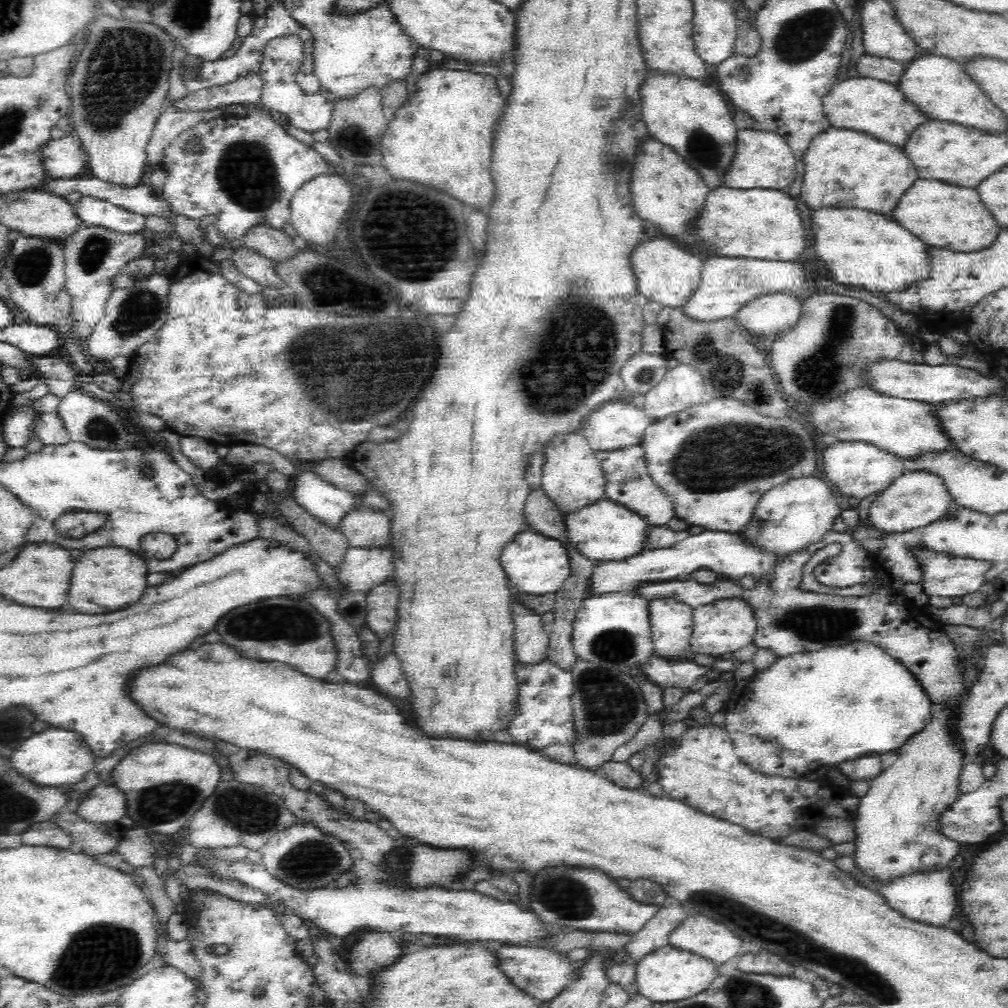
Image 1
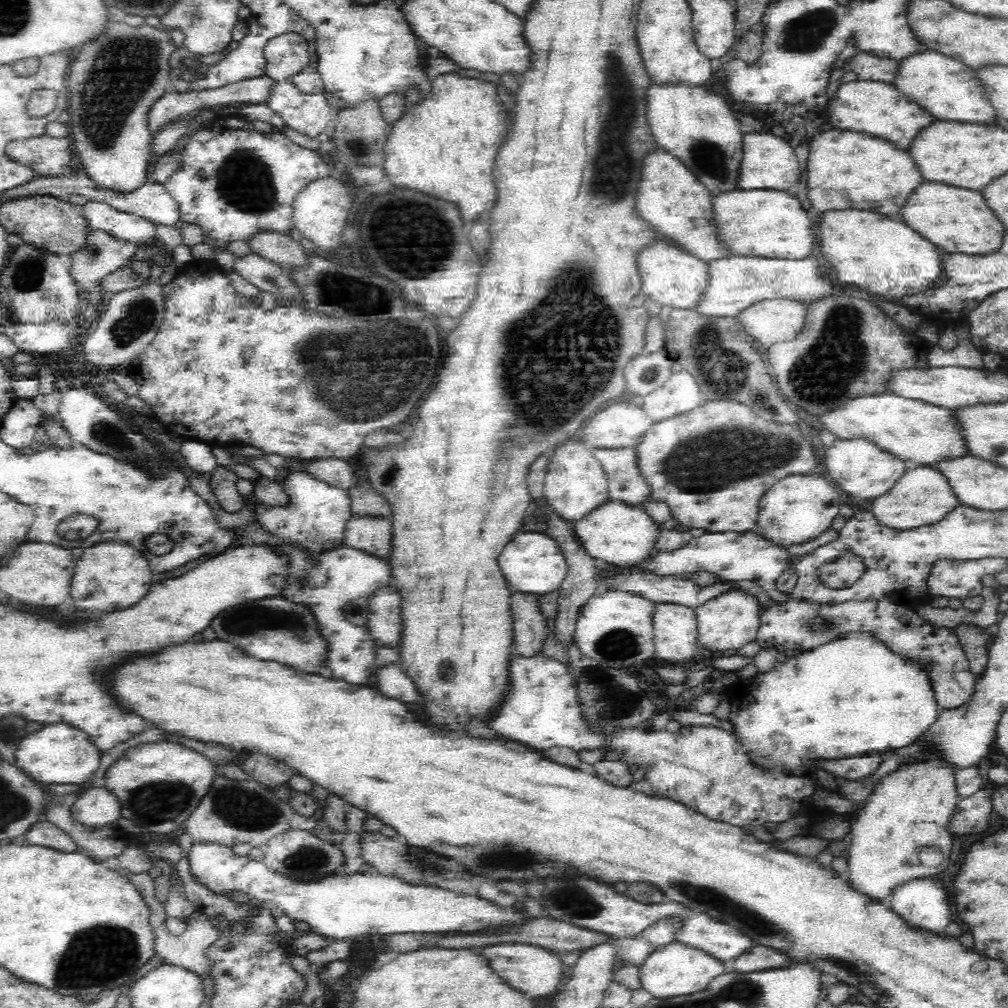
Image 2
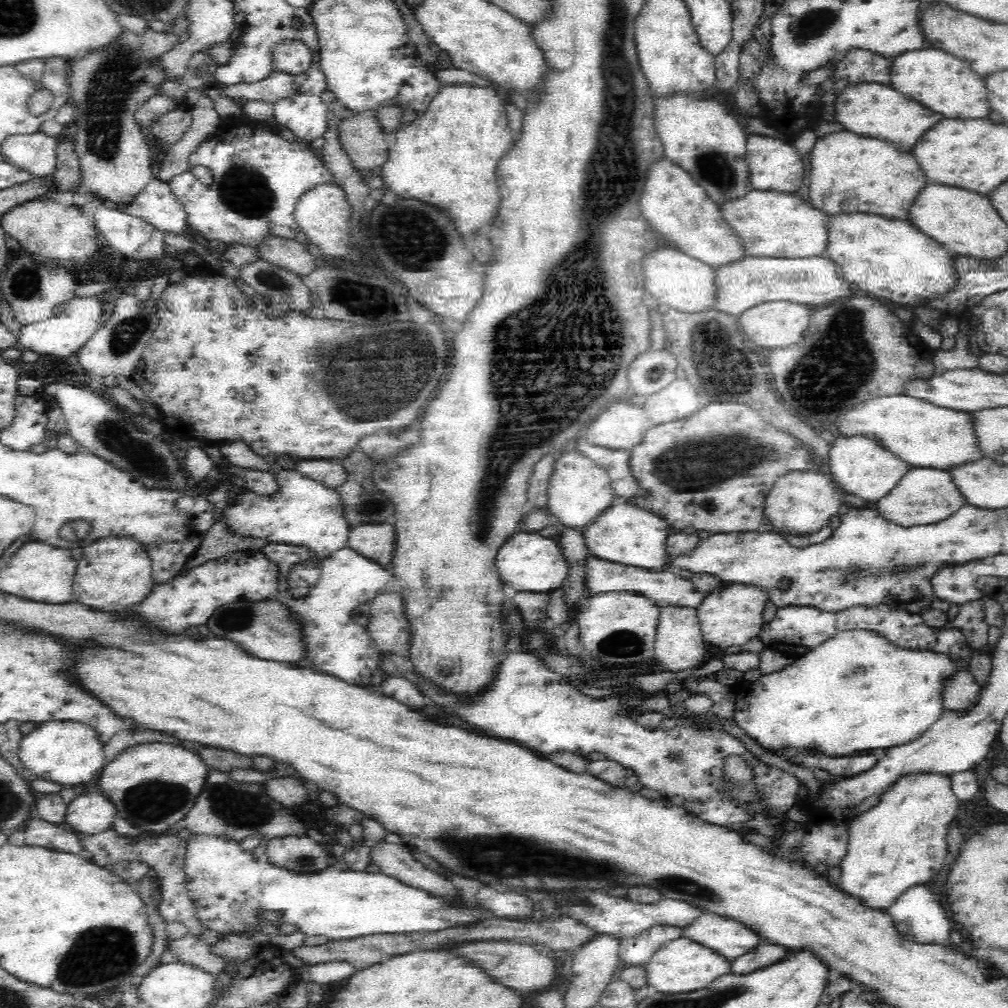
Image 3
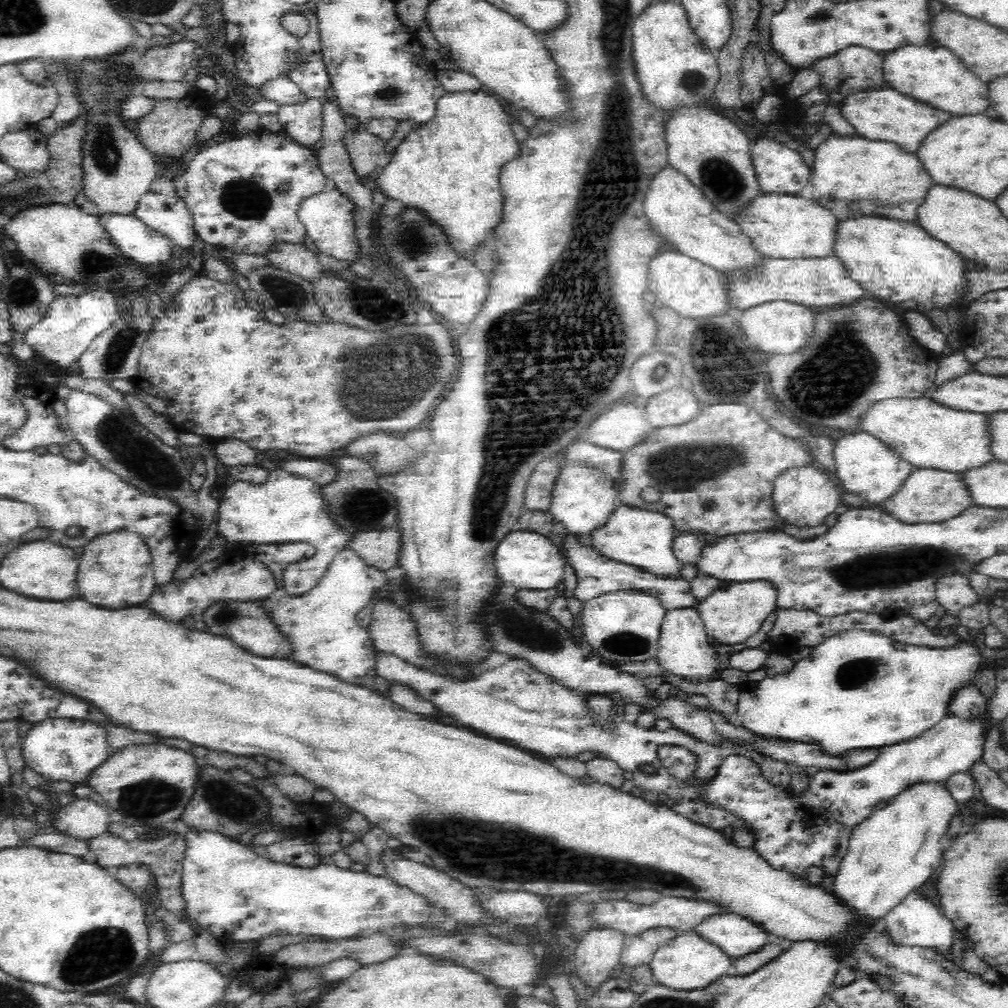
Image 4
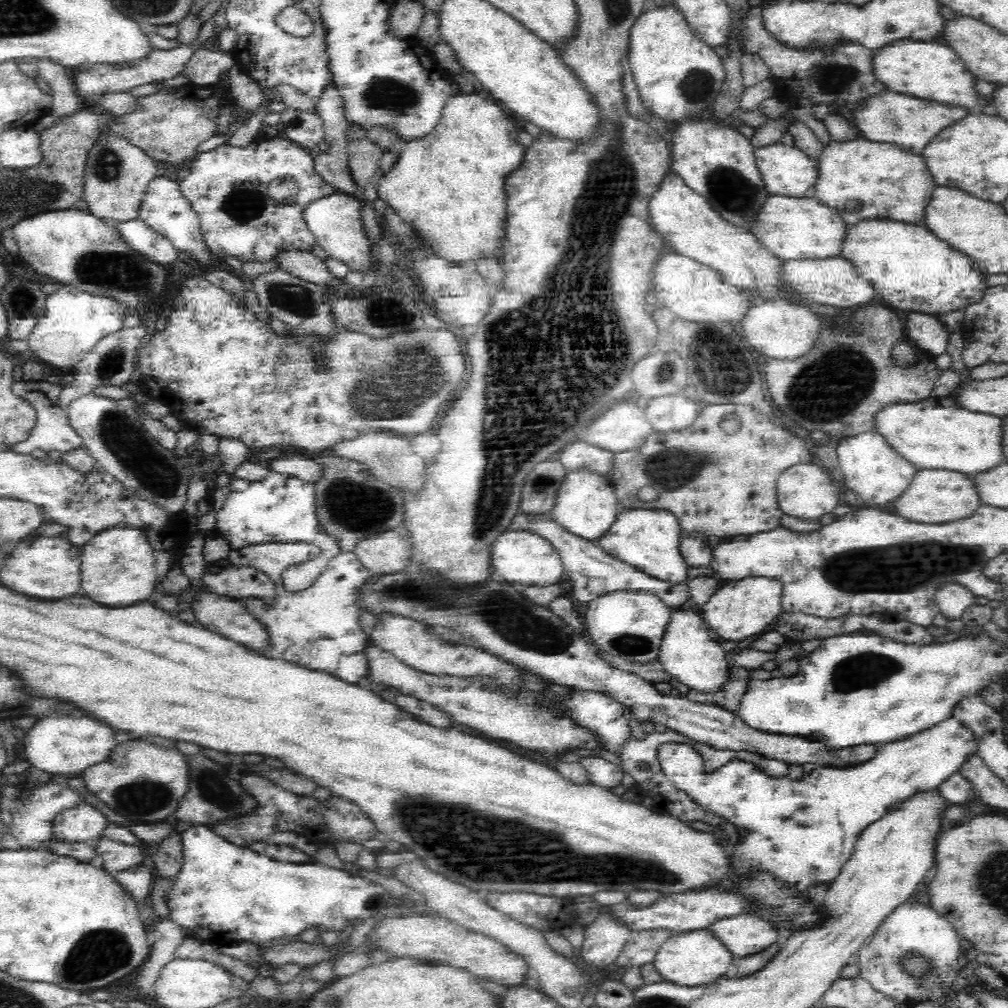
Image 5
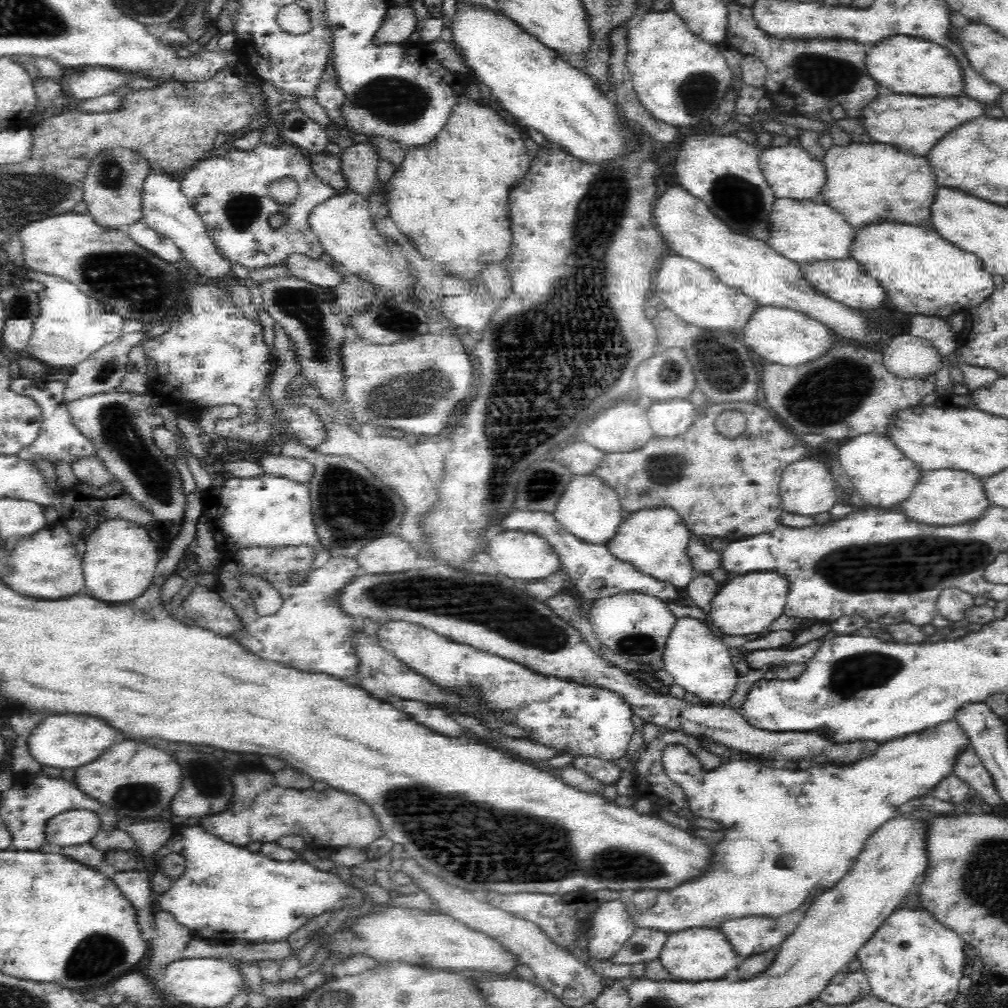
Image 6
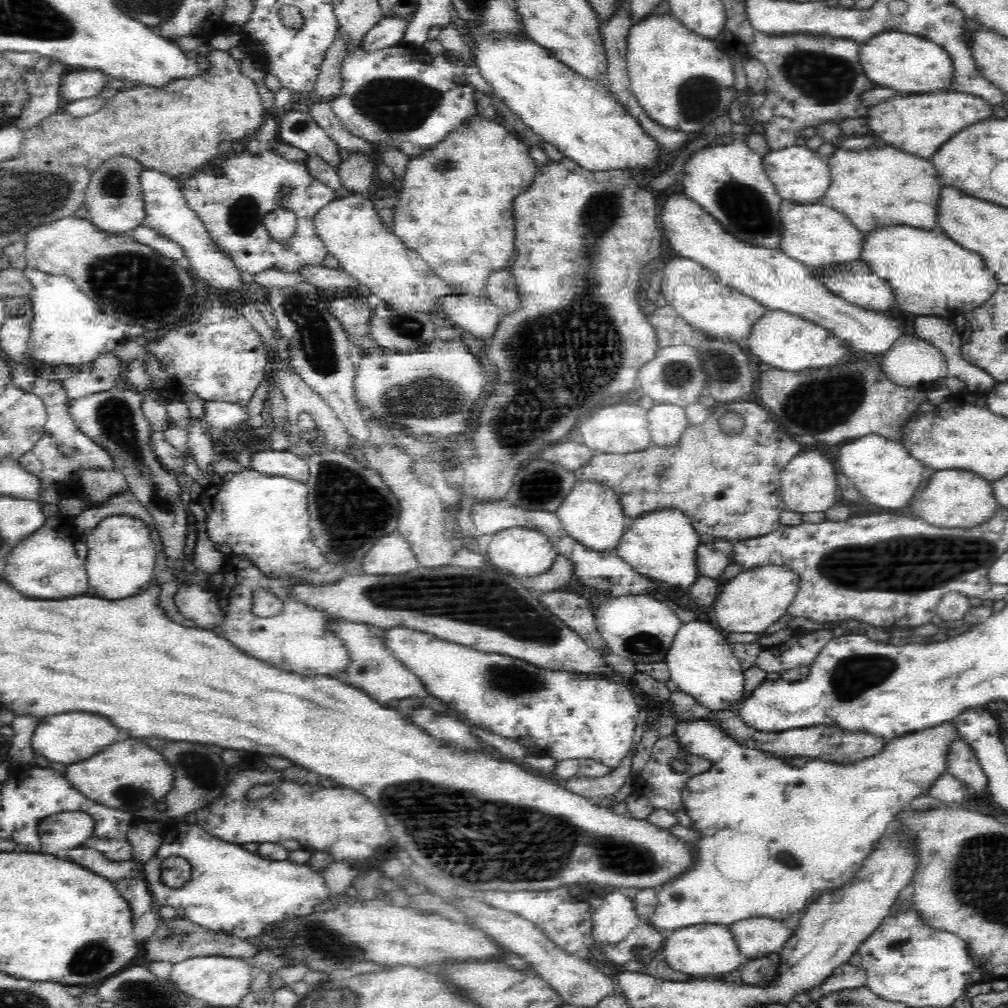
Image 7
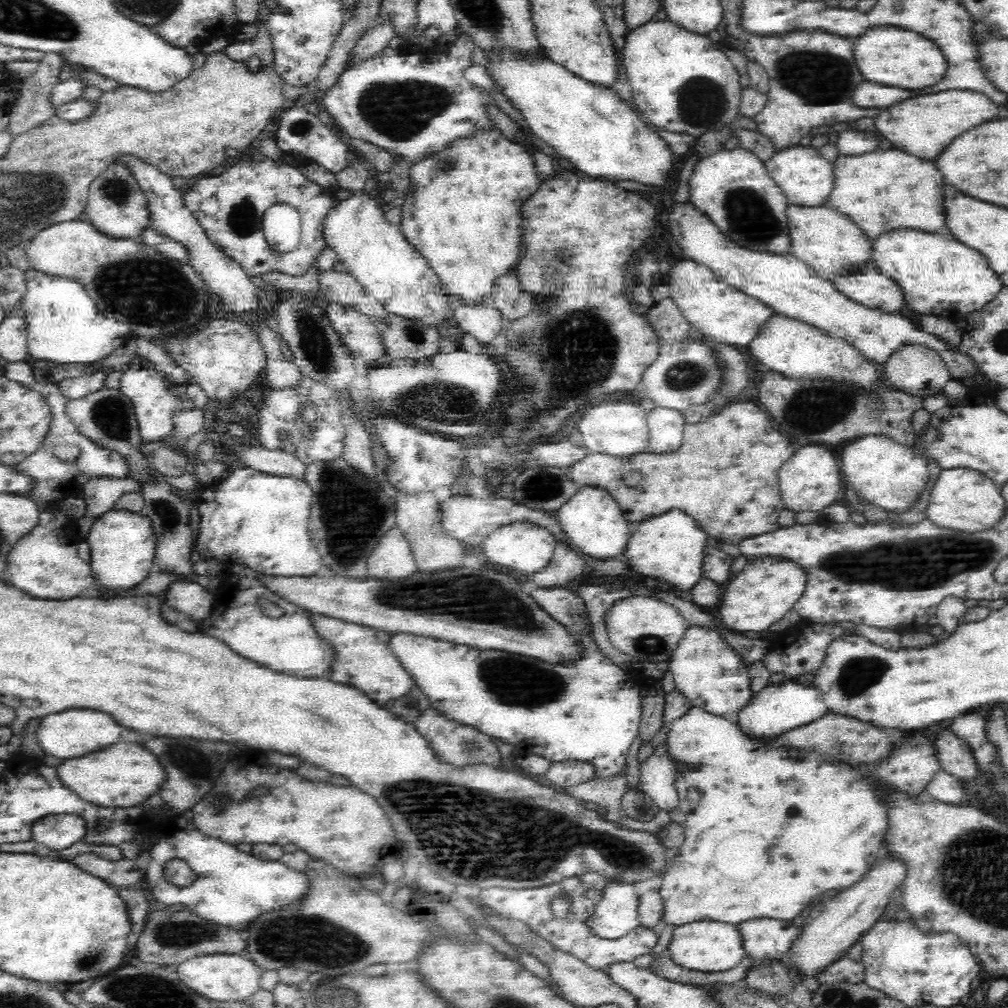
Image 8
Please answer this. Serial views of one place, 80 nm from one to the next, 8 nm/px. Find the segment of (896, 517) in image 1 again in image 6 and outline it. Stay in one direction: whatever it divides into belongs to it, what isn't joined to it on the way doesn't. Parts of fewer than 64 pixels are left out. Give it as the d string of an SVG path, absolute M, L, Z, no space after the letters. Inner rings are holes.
M942 469L922 472L910 496L898 503L896 510L921 524L952 526L980 518L989 507L980 478L959 470Z

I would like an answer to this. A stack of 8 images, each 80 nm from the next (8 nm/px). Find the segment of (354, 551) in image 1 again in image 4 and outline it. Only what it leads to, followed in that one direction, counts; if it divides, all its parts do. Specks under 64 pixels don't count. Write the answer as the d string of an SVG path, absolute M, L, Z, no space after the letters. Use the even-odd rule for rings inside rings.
M305 543L276 544L272 546L252 545L240 547L246 558L262 559L278 583L278 588L260 605L273 615L282 633L292 641L294 655L292 660L299 664L338 676L344 682L366 684L376 677L377 649L371 639L369 629L357 623L357 614L370 601L375 600L377 592L386 585L386 572L364 562L351 549L336 554L327 566L326 572L317 586L302 594L290 596L284 589L283 575L286 567L312 558L316 550Z

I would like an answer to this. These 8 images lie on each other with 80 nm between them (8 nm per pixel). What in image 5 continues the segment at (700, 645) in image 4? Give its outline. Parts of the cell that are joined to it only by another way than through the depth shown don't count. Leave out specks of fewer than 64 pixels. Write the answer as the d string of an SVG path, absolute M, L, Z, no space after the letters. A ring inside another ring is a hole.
M685 609L672 611L663 632L658 656L663 670L670 673L671 678L707 695L724 681L728 681L730 672L726 652L718 642L711 639L710 633L707 624L696 612Z

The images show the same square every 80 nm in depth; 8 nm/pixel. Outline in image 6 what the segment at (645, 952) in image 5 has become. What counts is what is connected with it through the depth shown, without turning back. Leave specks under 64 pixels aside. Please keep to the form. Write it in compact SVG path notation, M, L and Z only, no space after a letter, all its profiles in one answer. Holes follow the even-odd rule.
M636 929L616 956L610 958L614 964L638 964L656 960L669 933L661 930Z

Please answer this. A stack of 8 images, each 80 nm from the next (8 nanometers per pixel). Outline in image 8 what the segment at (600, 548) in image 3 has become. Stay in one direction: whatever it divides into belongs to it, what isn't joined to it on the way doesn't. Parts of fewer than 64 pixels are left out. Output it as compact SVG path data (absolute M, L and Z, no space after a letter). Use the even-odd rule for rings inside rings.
M671 509L638 522L636 532L627 539L623 554L634 572L664 580L674 585L676 590L686 592L691 591L703 577L702 550L706 548L707 538L690 516L682 510Z

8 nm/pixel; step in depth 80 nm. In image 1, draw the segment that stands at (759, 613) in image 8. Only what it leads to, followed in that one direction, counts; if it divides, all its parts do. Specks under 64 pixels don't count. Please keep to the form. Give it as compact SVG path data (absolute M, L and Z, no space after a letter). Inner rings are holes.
M737 598L718 600L706 606L699 606L693 609L693 627L689 634L689 652L706 654L714 658L726 653L734 653L741 648L753 645L757 622L752 614L751 608Z

